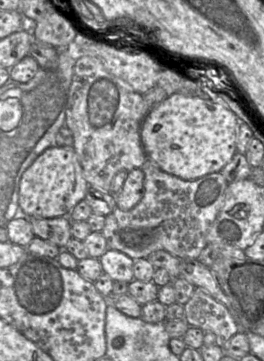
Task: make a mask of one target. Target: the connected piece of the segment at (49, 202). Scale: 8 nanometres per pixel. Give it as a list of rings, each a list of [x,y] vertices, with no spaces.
[[[54,146],[40,154],[23,173],[19,184],[19,207],[28,217],[69,217],[73,208],[85,198],[88,187],[73,146]]]

